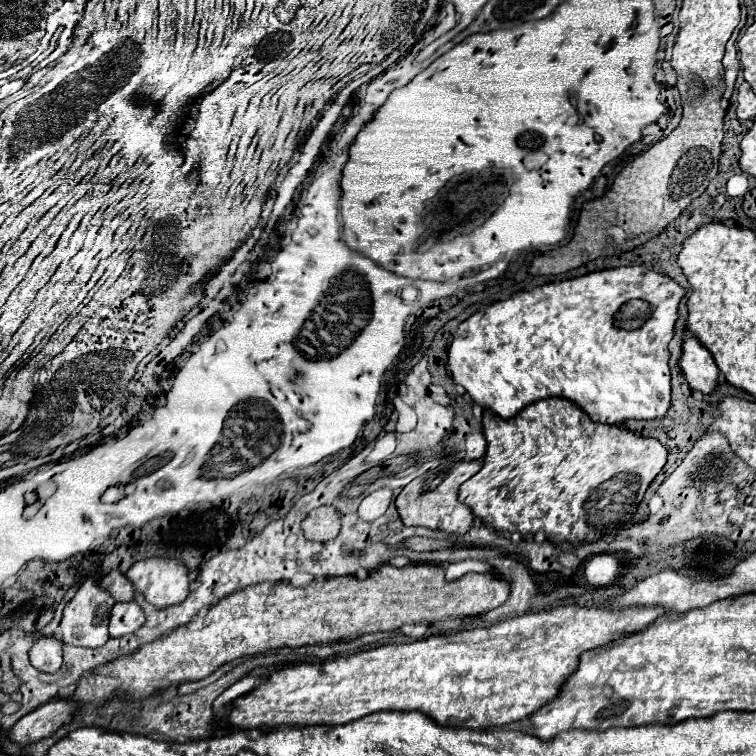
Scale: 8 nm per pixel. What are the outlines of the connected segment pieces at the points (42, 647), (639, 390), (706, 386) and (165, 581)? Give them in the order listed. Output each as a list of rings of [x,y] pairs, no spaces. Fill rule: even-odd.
[[[40,637],[30,649],[30,663],[46,673],[54,673],[62,665],[62,641],[56,637]]]
[[[646,267],[604,269],[560,283],[546,283],[506,301],[496,301],[462,321],[448,347],[448,367],[454,381],[468,391],[474,403],[492,409],[502,419],[510,419],[526,405],[548,397],[568,397],[598,423],[620,425],[628,419],[658,419],[670,407],[668,343],[674,337],[678,303],[684,295],[686,289],[674,279]],[[630,299],[648,301],[652,315],[640,329],[622,331],[614,327],[614,313]]]
[[[688,335],[682,345],[682,357],[680,357],[680,369],[690,385],[690,389],[700,391],[704,395],[712,393],[718,383],[718,367],[712,359],[712,355],[700,345],[700,341],[694,335]]]
[[[150,557],[132,565],[126,575],[146,601],[158,609],[182,603],[190,593],[188,567],[176,559]]]

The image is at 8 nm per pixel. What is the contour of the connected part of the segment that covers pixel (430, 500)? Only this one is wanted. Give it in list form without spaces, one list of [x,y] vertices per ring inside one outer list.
[[[446,461],[442,465],[438,465],[436,469],[416,477],[414,481],[410,481],[400,495],[396,497],[396,509],[404,521],[404,525],[420,525],[420,527],[428,527],[428,529],[440,529],[446,533],[458,533],[464,535],[472,523],[474,523],[474,515],[472,511],[458,501],[458,487],[468,481],[472,475],[476,475],[476,471],[480,471],[482,461]]]

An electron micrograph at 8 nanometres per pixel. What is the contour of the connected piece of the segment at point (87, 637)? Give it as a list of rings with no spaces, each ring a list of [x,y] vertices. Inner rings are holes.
[[[86,579],[80,589],[76,591],[76,595],[72,597],[72,601],[64,607],[64,617],[60,621],[60,629],[62,629],[62,641],[68,645],[80,645],[80,647],[100,647],[104,645],[110,635],[108,635],[108,621],[110,621],[110,613],[114,607],[114,599],[112,595],[100,587],[100,583],[96,579]]]

